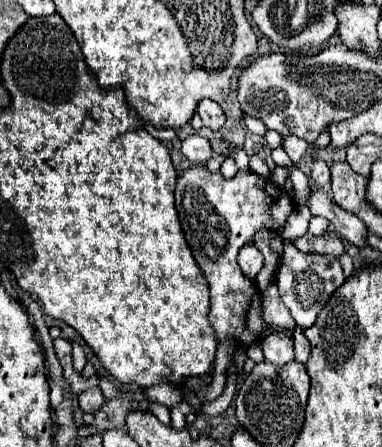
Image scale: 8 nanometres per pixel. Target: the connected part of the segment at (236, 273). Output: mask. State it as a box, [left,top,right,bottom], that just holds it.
[175,165,295,349]

